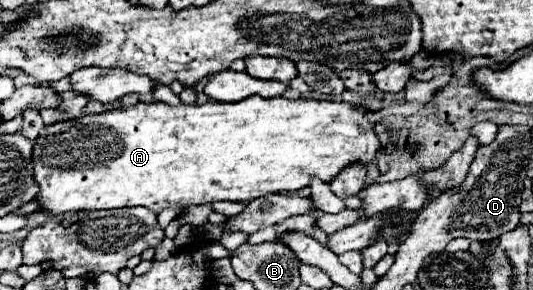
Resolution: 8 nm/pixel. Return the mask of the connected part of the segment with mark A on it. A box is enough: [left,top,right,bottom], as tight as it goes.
[32,96,382,216]

